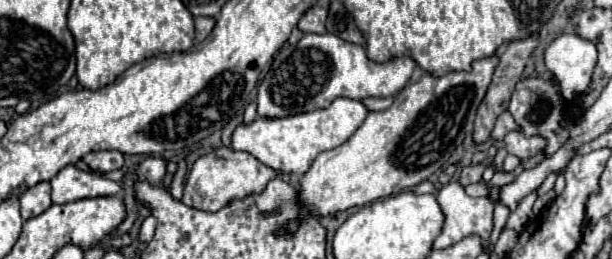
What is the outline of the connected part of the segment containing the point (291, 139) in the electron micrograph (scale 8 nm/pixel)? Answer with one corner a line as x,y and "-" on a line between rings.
339,97
331,103
331,107
317,109
311,113
299,113
299,115
285,117
285,119
257,117
251,125
239,125
235,129
231,147
235,151
247,151
255,155
261,163
265,163
267,167
275,171
301,177
303,173
309,171
309,167
313,165
315,157
321,151
343,145
355,133
355,129
365,121
367,113
369,111
365,109
361,101

